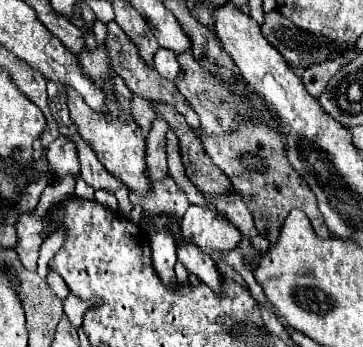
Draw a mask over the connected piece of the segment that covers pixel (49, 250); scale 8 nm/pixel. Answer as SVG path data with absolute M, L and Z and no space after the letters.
M55 231L51 233L45 243L41 245L41 257L39 257L39 267L37 267L37 273L40 277L47 275L47 263L53 259L53 255L59 251L59 247L63 245L63 239L65 239L65 231Z

